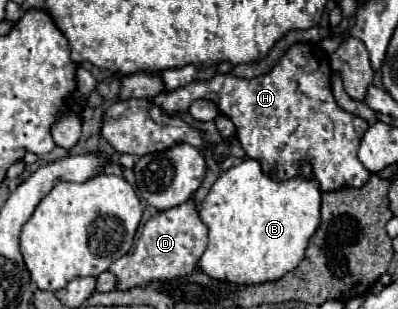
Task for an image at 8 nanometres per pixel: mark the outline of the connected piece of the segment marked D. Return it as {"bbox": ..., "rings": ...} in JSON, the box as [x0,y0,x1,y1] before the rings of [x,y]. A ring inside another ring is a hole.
{"bbox":[109,202,207,290],"rings":[[[185,202],[177,208],[169,208],[147,220],[143,232],[135,244],[135,250],[119,258],[109,266],[117,276],[117,288],[127,290],[127,286],[143,286],[151,280],[167,280],[195,272],[195,262],[207,248],[207,228],[199,222],[193,202]]]}

